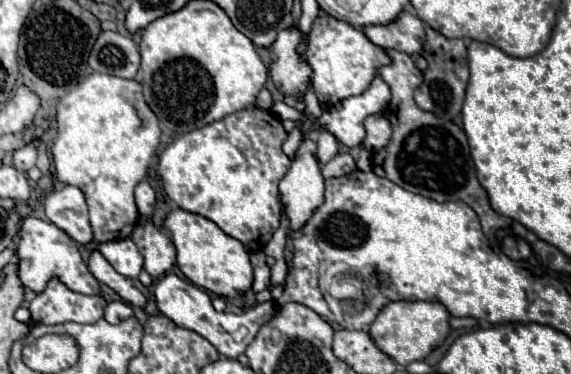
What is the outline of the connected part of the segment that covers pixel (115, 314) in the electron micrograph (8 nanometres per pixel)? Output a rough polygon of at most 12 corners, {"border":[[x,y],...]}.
{"border":[[111,301],[105,307],[109,323],[121,323],[133,317],[133,309],[125,301]]}

